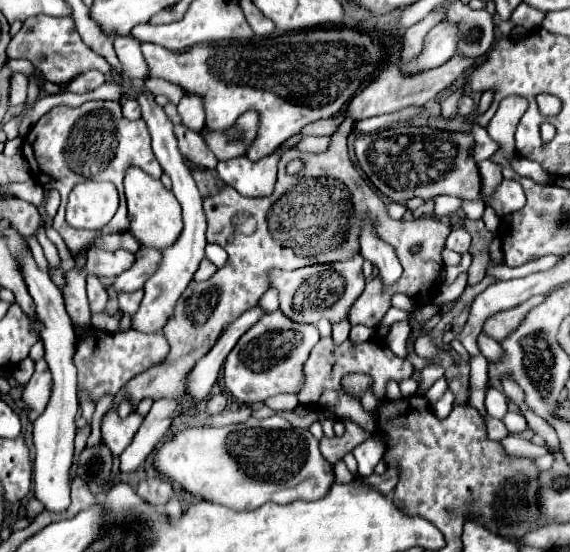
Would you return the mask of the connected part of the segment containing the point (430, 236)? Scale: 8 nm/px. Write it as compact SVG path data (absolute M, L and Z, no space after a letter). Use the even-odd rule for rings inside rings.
M345 119L345 123L331 137L333 139L331 147L321 155L287 153L281 159L277 185L275 185L273 195L269 195L269 197L243 197L233 187L223 187L221 191L217 191L215 195L211 195L203 201L203 209L205 209L205 217L207 217L207 241L219 243L229 253L229 259L223 267L219 267L215 271L215 275L211 279L201 281L201 283L191 281L187 285L187 289L179 297L179 303L175 305L175 315L163 327L163 335L171 345L167 359L163 363L159 363L157 367L143 371L143 375L137 375L135 379L131 379L131 383L127 383L125 389L115 395L113 407L109 411L117 411L117 407L123 399L129 399L133 409L137 409L137 405L143 397L151 397L151 399L181 397L183 383L185 383L189 371L209 351L209 347L213 347L213 343L217 341L221 331L227 325L231 325L243 311L247 311L247 307L253 307L257 303L257 299L269 289L269 283L267 283L269 269L275 267L275 269L291 269L293 271L293 269L307 267L307 265L337 263L343 259L351 259L351 255L355 255L359 251L359 227L363 227L363 223L371 223L371 227L375 227L375 233L379 233L379 237L385 243L391 243L391 247L395 247L395 253L403 265L403 275L399 277L399 293L405 293L409 297L415 297L415 295L421 297L421 295L435 293L435 289L437 289L435 279L439 277L439 271L443 269L441 249L443 249L445 237L451 231L451 225L441 223L437 219L415 219L415 221L389 219L383 201L373 193L373 189L367 185L367 181L363 181L363 177L355 169L353 161L349 159L347 137L349 137L351 129L353 129L353 121ZM291 159L301 159L305 163L303 169L295 175L287 173L287 163ZM411 245L419 245L421 251L417 255L411 255L409 253Z

